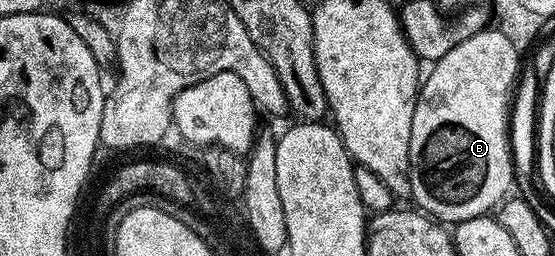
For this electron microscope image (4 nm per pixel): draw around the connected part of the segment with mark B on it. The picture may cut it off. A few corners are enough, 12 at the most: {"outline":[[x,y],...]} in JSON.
{"outline":[[485,30],[416,93],[408,177],[455,226],[513,191],[518,51]]}

